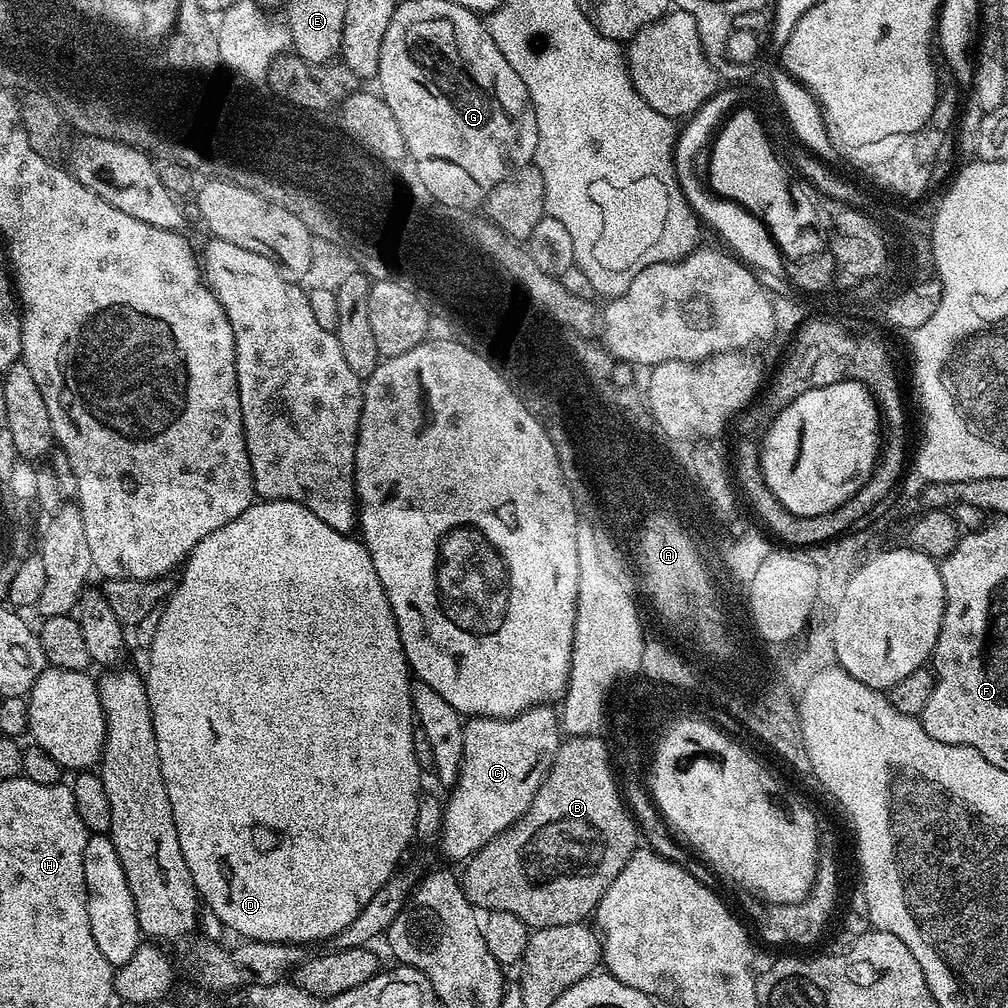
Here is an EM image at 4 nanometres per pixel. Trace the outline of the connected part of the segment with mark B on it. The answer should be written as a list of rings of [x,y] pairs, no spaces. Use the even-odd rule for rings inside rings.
[[[603,735],[567,737],[526,814],[463,865],[464,896],[473,906],[488,912],[518,914],[529,930],[579,924],[595,913],[614,878],[622,874],[622,866],[638,851],[636,818],[622,795],[617,773],[612,773],[614,756],[609,741],[607,744],[604,739]]]

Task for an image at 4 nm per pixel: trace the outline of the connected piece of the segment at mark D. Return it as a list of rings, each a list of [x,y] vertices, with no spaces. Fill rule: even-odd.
[[[261,499],[259,502],[254,502],[242,514],[238,514],[238,518],[226,522],[226,526],[214,530],[214,534],[206,534],[206,538],[202,538],[202,542],[194,546],[194,550],[179,569],[178,575],[180,575],[180,581],[178,579],[175,581],[172,593],[160,608],[158,630],[154,630],[152,645],[146,650],[146,656],[148,656],[146,687],[150,714],[154,722],[154,738],[158,742],[158,762],[162,770],[162,782],[166,786],[166,794],[172,803],[174,826],[178,830],[178,846],[182,846],[182,858],[186,858],[190,878],[194,878],[199,899],[203,903],[204,900],[208,903],[209,910],[230,931],[237,932],[248,940],[256,940],[252,942],[309,946],[308,944],[314,943],[315,940],[331,941],[342,930],[346,930],[346,926],[350,926],[350,922],[354,922],[358,914],[362,914],[366,902],[370,902],[370,898],[374,898],[374,894],[378,894],[378,890],[382,890],[384,883],[401,867],[400,859],[403,858],[404,851],[411,846],[412,840],[417,839],[416,815],[422,792],[420,789],[422,770],[414,758],[414,713],[410,698],[412,680],[402,638],[398,634],[394,610],[386,598],[386,590],[382,590],[378,570],[374,570],[374,562],[370,558],[368,547],[355,535],[331,529],[330,526],[326,526],[326,522],[322,522],[322,518],[318,518],[318,514],[306,510],[306,506],[298,502]]]

